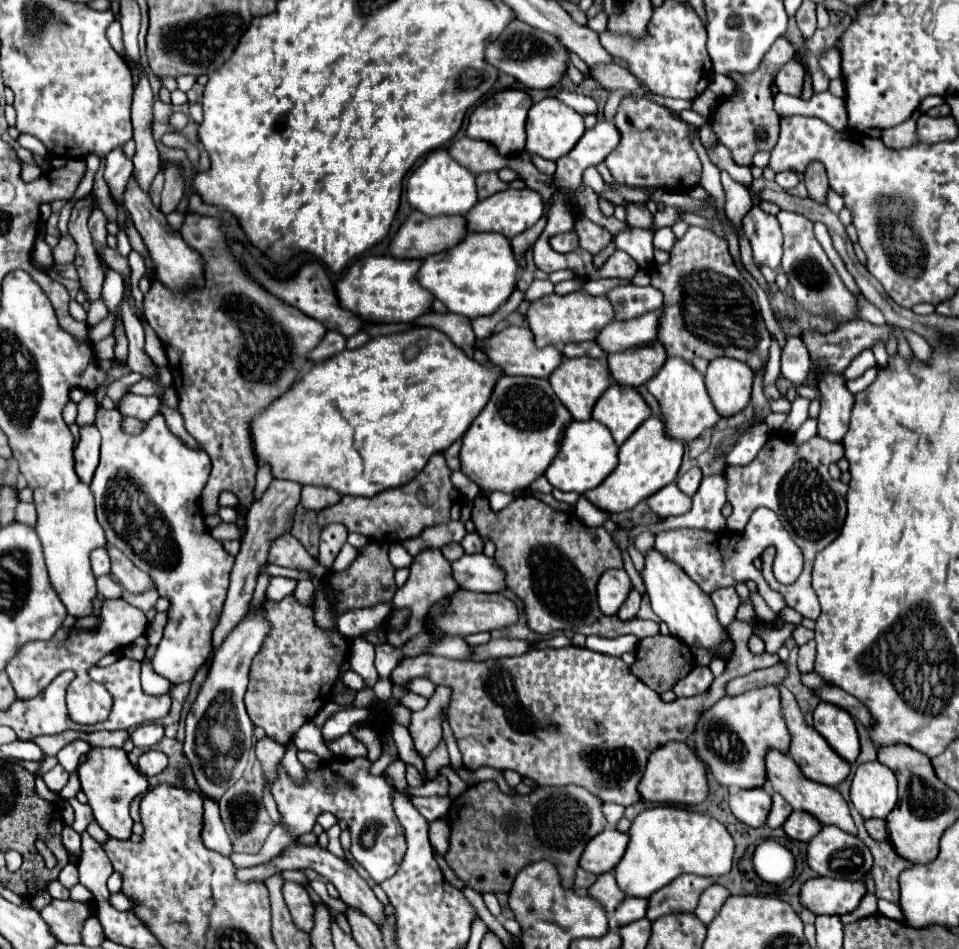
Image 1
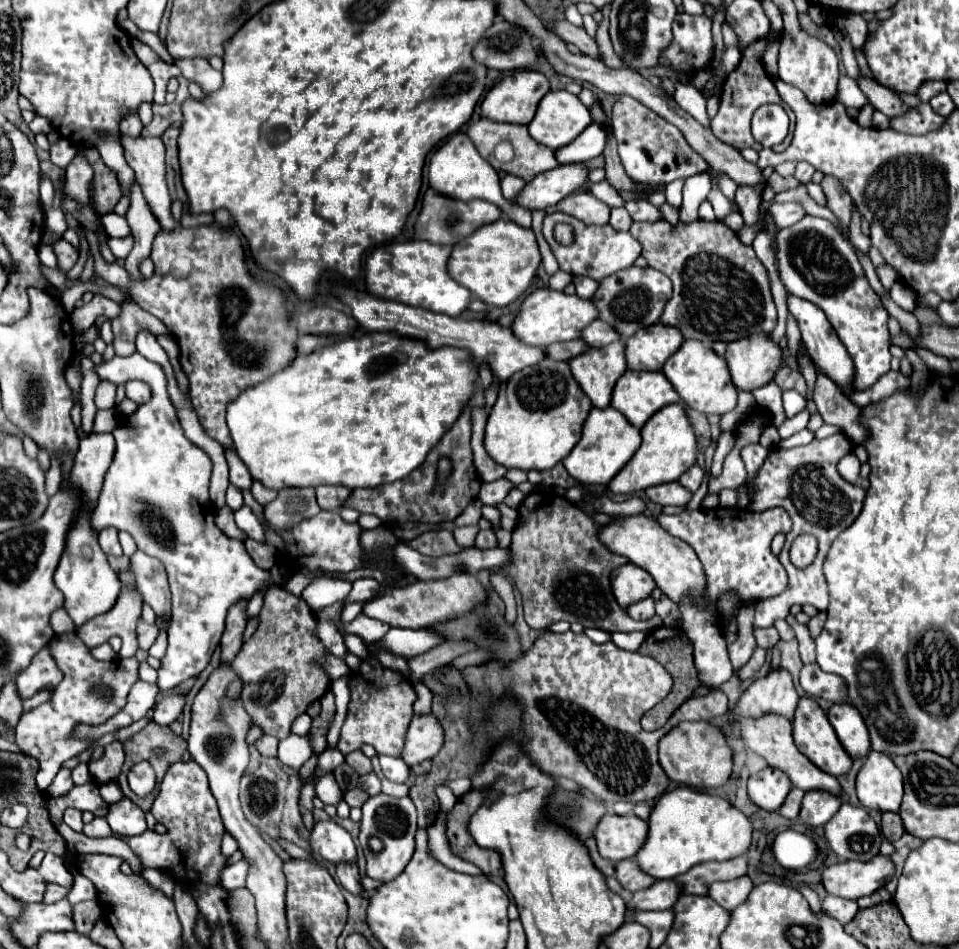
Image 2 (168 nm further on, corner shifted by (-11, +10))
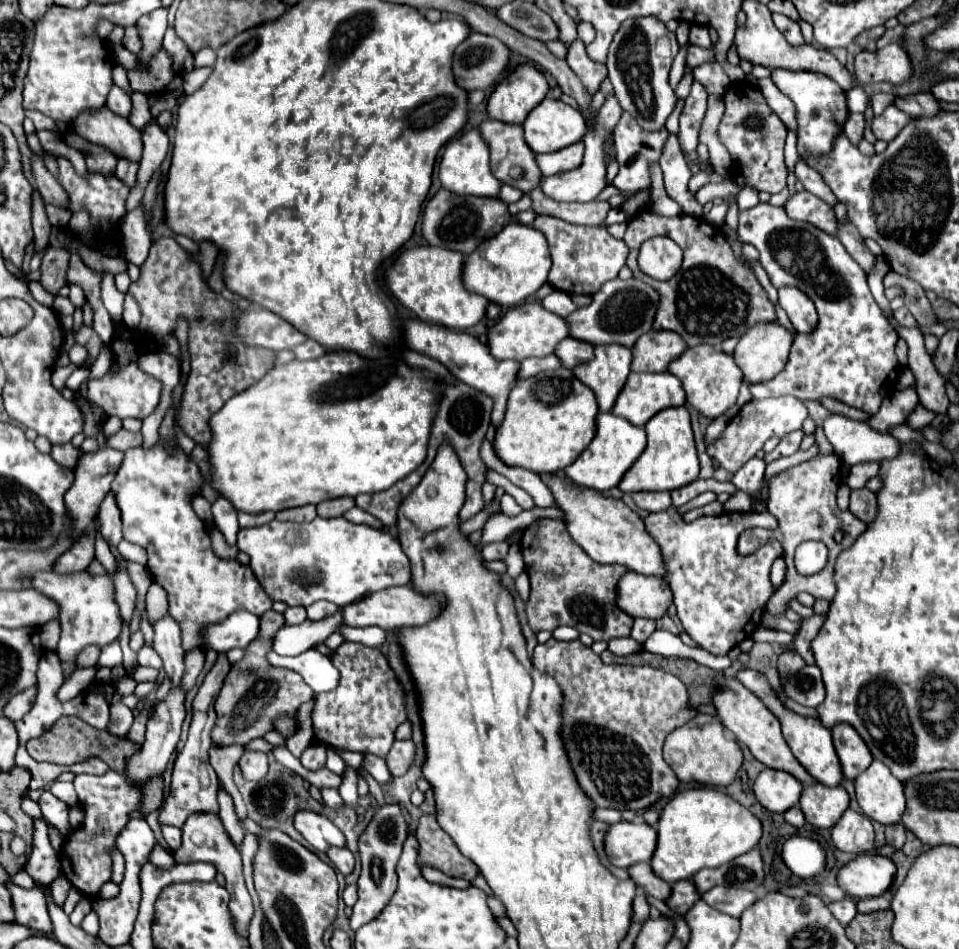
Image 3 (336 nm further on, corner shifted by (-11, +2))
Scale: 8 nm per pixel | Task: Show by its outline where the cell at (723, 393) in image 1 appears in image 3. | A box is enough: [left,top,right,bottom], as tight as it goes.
[733,322,793,384]

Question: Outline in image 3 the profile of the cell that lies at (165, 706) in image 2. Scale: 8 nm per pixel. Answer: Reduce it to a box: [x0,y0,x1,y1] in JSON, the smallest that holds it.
[183,650,205,692]

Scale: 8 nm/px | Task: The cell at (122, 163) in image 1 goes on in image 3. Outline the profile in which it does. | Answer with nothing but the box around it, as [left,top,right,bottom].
[107,86,131,116]

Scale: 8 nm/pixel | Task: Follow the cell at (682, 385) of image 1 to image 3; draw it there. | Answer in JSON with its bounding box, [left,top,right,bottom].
[669,346,743,418]

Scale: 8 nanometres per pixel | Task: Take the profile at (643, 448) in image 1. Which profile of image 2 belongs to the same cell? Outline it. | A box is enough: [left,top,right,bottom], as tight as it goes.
[609,404,697,494]

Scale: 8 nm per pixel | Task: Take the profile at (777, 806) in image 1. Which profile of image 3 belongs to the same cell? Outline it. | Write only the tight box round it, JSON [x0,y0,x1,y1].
[783,804,805,828]

